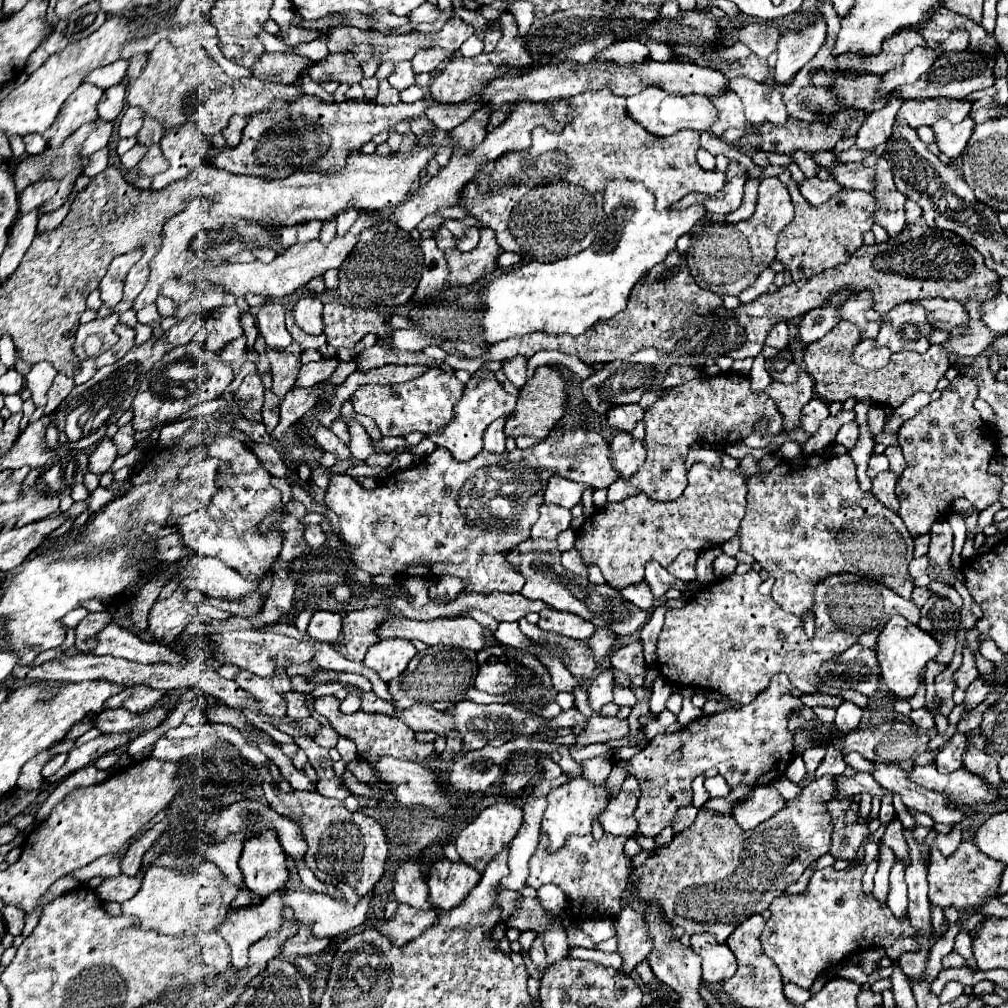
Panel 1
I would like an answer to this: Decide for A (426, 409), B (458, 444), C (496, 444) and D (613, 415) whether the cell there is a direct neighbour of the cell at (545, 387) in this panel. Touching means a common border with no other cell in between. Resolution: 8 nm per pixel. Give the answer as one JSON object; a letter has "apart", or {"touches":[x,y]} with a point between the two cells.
{"A":"apart","B":{"touches":[513,409]},"C":{"touches":[504,428]},"D":"apart"}

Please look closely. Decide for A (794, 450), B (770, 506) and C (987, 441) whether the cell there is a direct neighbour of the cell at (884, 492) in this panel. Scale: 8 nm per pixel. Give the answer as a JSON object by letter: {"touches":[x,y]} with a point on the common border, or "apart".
{"A":"apart","B":{"touches":[882,502]},"C":{"touches":[896,494]}}

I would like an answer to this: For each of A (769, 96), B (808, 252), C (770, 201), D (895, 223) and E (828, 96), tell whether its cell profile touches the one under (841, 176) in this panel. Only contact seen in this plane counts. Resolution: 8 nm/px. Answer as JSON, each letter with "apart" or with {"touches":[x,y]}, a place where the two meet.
{"A":"apart","B":{"touches":[859,190]},"C":"apart","D":{"touches":[874,175]},"E":"apart"}

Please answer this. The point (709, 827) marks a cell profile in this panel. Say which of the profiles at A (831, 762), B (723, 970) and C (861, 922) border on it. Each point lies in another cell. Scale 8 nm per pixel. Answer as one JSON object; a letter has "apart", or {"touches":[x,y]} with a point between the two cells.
{"A":{"touches":[823,775]},"B":{"touches":[711,934]},"C":{"touches":[774,900]}}

